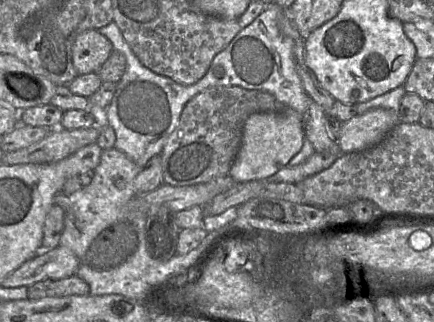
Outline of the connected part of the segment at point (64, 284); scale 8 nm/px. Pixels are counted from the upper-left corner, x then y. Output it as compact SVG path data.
M75 274L63 279L44 280L30 285L27 287L27 299L88 295L89 292L89 285Z

